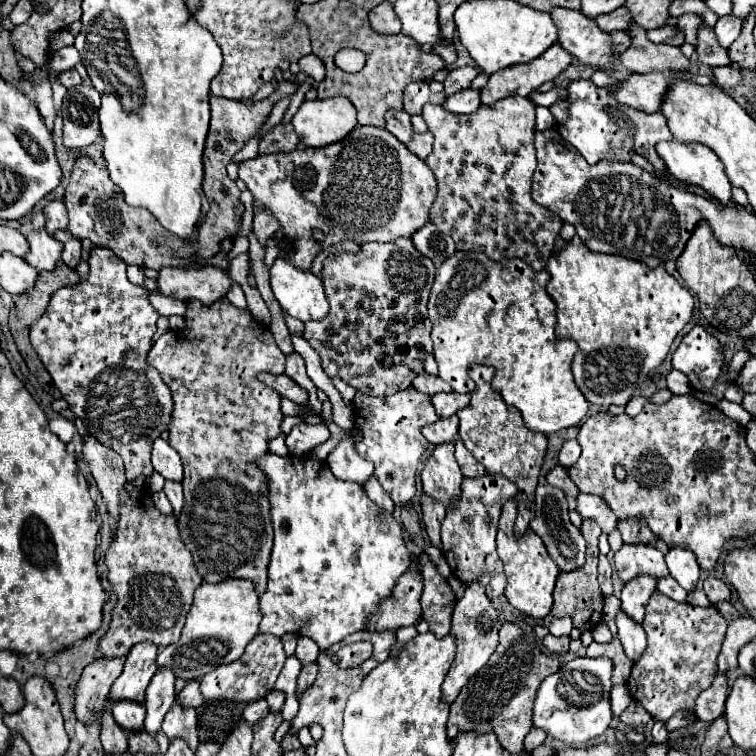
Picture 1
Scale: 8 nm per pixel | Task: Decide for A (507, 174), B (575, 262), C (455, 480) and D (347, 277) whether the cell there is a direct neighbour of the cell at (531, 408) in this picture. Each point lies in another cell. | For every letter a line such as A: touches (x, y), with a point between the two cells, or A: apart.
A: touches (503, 260)
B: touches (564, 339)
C: apart
D: touches (427, 312)

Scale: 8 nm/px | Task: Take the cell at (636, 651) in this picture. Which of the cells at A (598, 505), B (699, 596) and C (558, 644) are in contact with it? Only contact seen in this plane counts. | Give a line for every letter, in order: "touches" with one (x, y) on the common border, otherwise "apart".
A: apart
B: apart
C: apart

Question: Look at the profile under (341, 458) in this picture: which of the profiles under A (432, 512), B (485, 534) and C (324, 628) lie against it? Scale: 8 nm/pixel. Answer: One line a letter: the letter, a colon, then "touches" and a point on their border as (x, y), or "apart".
A: apart
B: apart
C: touches (341, 478)

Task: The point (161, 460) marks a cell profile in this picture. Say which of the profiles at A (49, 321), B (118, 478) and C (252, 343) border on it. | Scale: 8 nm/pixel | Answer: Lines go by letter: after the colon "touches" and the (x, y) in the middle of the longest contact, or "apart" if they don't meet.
A: touches (151, 453)
B: apart
C: touches (180, 458)

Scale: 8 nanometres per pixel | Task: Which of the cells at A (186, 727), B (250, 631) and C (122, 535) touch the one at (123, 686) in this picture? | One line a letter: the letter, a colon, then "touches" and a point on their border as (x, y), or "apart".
A: apart
B: touches (155, 659)
C: touches (143, 642)

